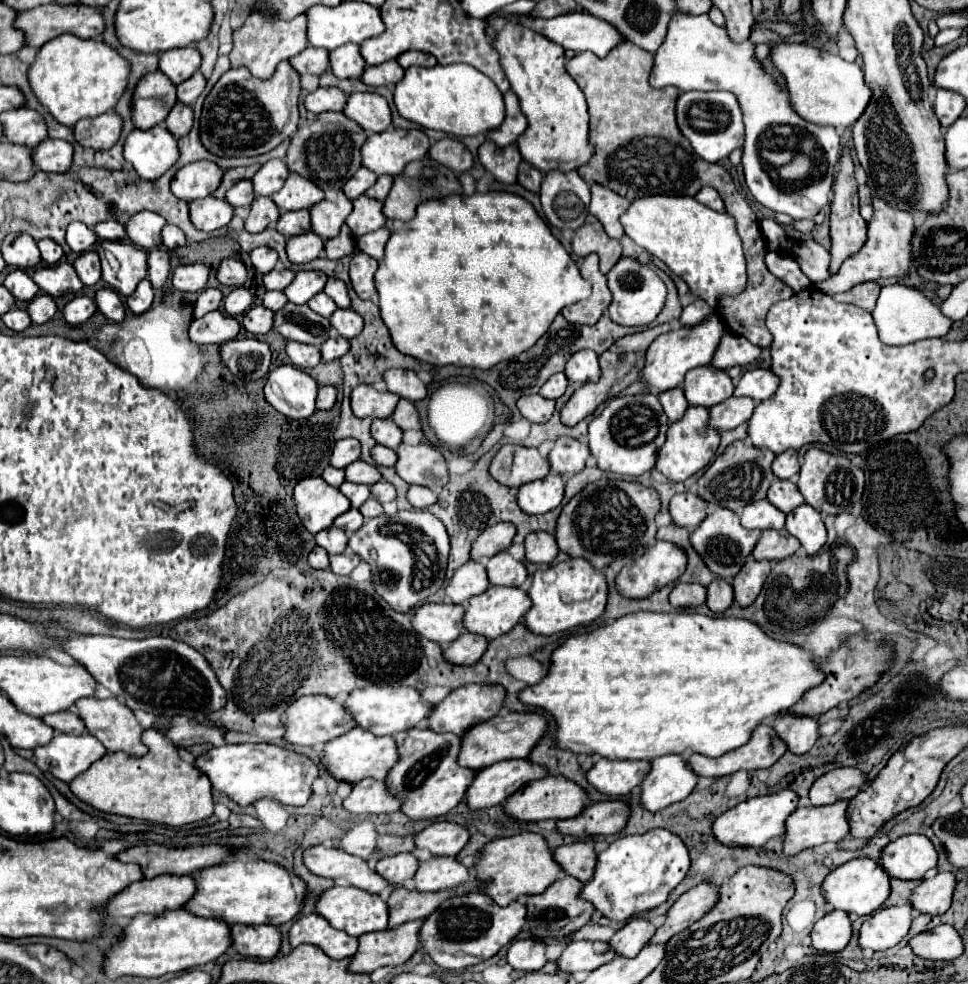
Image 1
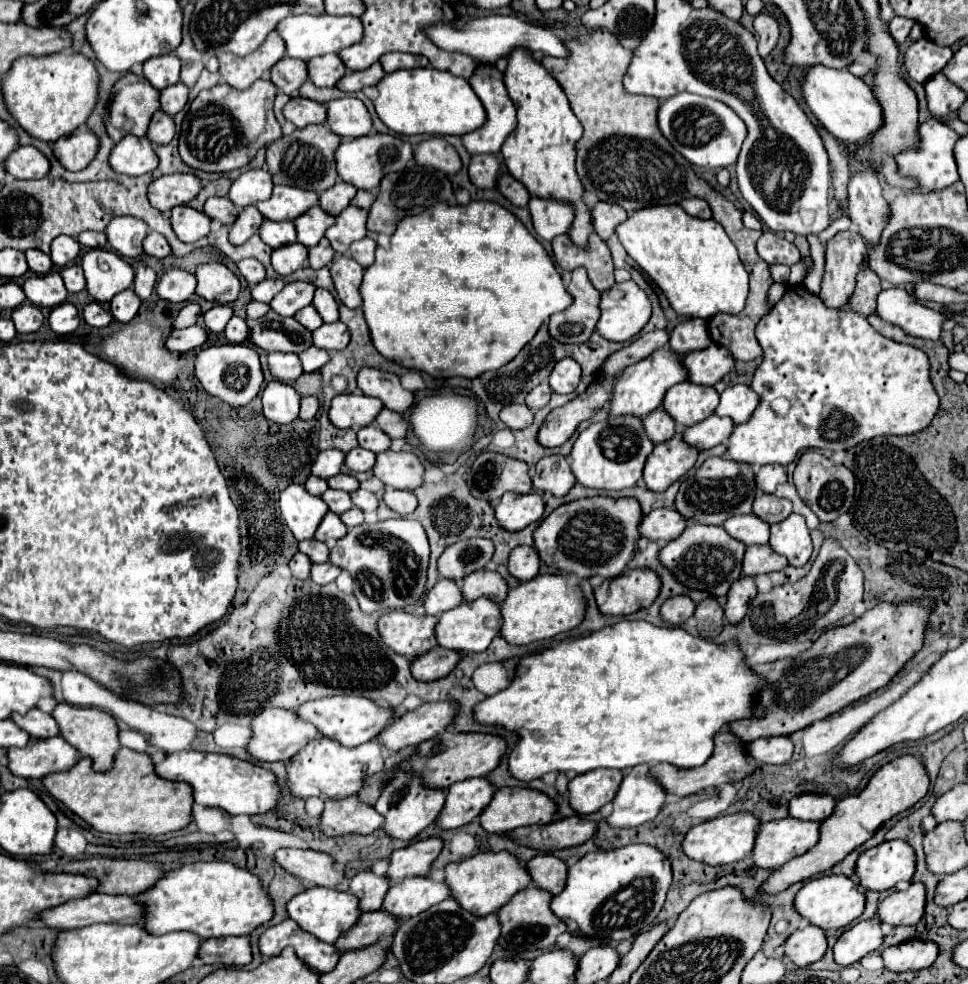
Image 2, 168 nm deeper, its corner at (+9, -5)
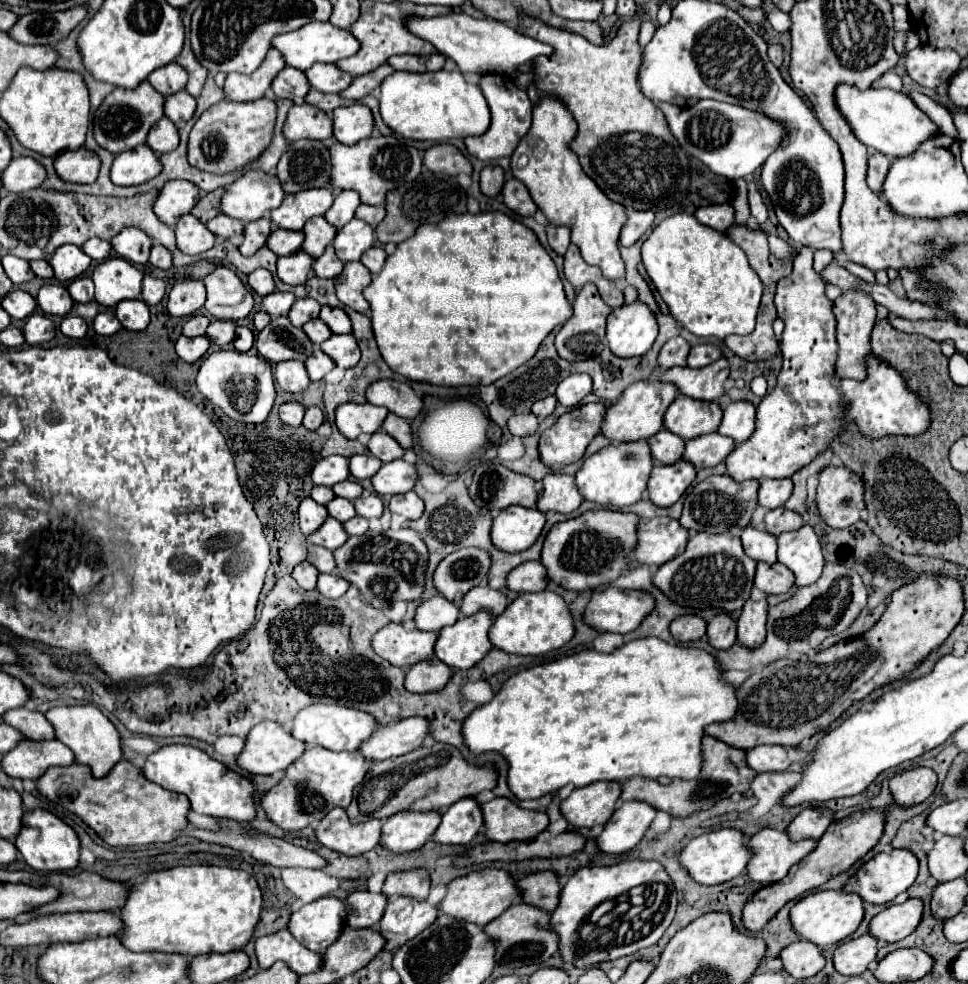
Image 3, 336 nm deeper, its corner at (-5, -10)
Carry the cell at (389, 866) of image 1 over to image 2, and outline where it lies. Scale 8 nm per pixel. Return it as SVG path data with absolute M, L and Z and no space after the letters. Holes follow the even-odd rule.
M360 871L356 873L350 883L348 883L348 891L358 897L358 903L360 903L360 911L378 911L380 909L380 903L382 903L382 897L386 895L390 883L388 879L382 877L376 877L372 871Z

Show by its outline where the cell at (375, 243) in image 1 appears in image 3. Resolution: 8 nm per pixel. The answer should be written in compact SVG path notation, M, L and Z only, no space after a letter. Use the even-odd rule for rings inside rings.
M372 246L370 250L366 250L362 254L362 264L372 272L372 274L378 274L382 268L384 268L384 262L386 262L386 250L382 246Z

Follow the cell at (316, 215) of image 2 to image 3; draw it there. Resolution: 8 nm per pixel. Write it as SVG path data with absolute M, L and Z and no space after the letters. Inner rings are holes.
M314 216L314 220L310 220L310 224L304 228L306 240L302 244L302 250L306 250L312 258L322 256L324 248L334 240L336 232L338 230L324 216Z

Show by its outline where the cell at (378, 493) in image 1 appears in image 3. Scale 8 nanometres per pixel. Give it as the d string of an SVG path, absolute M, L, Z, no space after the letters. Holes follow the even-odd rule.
M370 494L370 496L360 496L354 500L354 506L356 506L356 512L364 518L374 518L374 516L382 516L382 510L384 510L384 504L380 500L380 496L376 494Z

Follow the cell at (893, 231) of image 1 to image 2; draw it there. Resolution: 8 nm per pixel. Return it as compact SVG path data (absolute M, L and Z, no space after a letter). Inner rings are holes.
M860 171L848 185L848 215L864 239L880 239L888 203L882 197L882 183L876 171Z

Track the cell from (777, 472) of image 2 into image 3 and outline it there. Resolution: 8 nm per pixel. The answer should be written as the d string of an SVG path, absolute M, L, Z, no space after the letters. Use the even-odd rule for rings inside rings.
M762 480L760 482L760 490L758 490L758 504L764 508L778 508L782 506L790 494L792 494L792 480Z

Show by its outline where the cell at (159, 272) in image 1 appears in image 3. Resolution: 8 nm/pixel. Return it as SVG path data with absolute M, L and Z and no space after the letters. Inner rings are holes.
M144 276L144 282L142 282L142 300L148 304L148 306L154 306L158 304L166 294L166 286L164 286L164 280L158 280L158 278L152 278L152 276Z

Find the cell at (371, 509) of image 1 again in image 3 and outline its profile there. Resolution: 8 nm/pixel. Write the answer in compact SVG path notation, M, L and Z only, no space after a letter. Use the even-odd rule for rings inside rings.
M354 516L352 520L344 522L344 528L346 528L348 536L360 536L360 534L364 534L368 530L368 520L362 518L362 516Z

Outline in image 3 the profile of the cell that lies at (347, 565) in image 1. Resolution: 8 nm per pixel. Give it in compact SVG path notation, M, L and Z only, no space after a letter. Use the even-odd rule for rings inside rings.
M320 574L318 576L318 590L326 598L340 598L348 590L348 586L350 586L350 582L338 574Z

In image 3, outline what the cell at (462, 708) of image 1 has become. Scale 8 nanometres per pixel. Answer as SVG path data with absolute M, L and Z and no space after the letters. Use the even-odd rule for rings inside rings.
M420 716L402 718L396 724L380 726L374 732L374 736L370 736L370 740L366 740L360 746L360 752L364 758L374 762L404 756L406 752L420 748L428 732L430 732L430 720Z

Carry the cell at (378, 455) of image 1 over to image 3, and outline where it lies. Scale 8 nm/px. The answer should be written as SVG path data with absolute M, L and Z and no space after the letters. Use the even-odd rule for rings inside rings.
M370 454L366 456L354 456L350 458L350 474L358 480L364 480L364 478L372 478L378 470L380 470L382 462Z

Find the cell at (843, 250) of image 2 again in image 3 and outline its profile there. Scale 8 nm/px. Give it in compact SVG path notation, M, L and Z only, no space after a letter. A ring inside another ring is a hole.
M848 290L834 302L834 316L838 320L838 362L836 374L842 378L864 380L864 358L870 354L870 330L876 322L876 302L864 290Z

